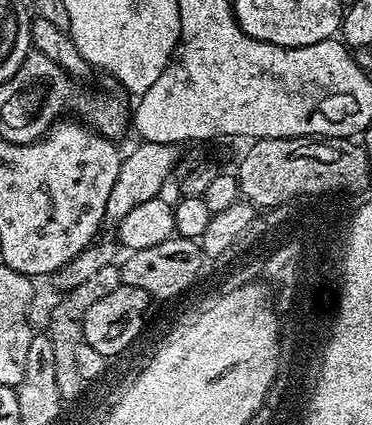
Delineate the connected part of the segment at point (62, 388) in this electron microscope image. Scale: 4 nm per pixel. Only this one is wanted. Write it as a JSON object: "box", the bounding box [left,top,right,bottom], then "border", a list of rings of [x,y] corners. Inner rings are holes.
{"box":[46,264,120,401],"border":[[[116,264],[102,266],[102,270],[96,271],[87,282],[82,282],[79,286],[74,286],[74,290],[63,293],[60,300],[52,308],[52,313],[48,316],[48,327],[46,333],[51,341],[51,348],[54,350],[55,381],[58,382],[58,394],[61,401],[76,400],[83,394],[86,382],[82,374],[78,374],[78,365],[74,359],[74,350],[78,350],[80,344],[85,343],[83,336],[83,319],[86,312],[100,298],[111,294],[120,287],[120,269]]]}

